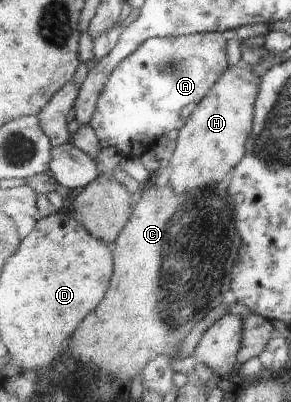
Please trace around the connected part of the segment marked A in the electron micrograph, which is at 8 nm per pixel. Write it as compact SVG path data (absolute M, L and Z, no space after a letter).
M199 33L182 37L153 37L141 45L135 54L126 58L111 75L105 87L91 126L97 130L102 145L118 148L125 158L138 158L153 148L158 148L159 138L181 130L202 105L203 99L231 68L227 46L229 40L222 33Z

